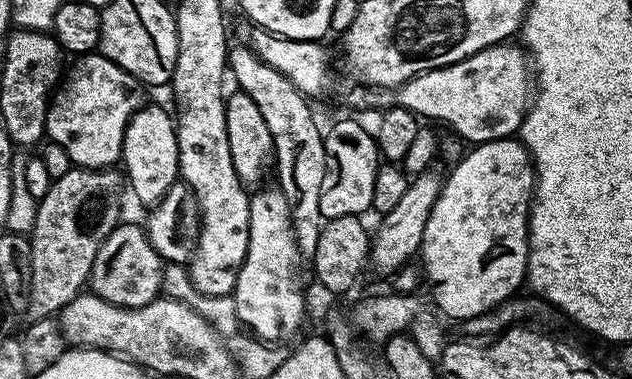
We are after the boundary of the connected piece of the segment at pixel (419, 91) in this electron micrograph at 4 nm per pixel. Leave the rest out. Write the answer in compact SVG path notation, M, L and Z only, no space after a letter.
M510 41L496 43L480 49L480 53L472 53L472 57L464 61L437 67L409 79L397 88L397 106L426 121L443 119L470 145L511 138L521 128L527 102L526 67L522 64L521 53L512 44Z

